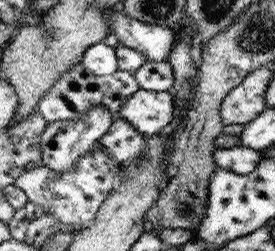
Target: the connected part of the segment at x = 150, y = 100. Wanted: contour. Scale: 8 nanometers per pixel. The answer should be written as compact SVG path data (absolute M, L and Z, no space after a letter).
M139 89L121 107L118 116L132 124L145 138L159 135L175 119L177 104L171 91Z

